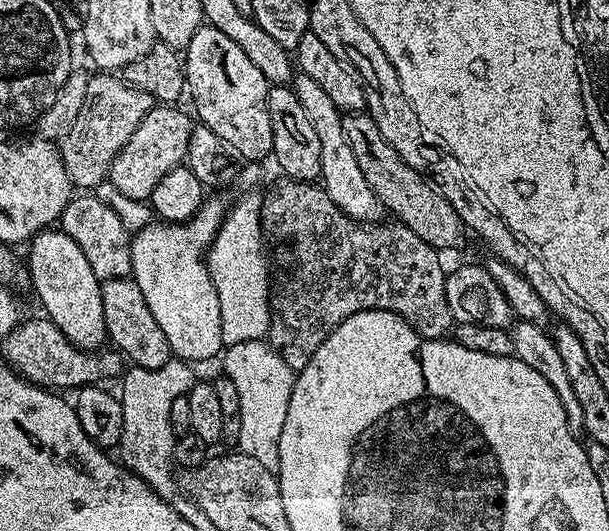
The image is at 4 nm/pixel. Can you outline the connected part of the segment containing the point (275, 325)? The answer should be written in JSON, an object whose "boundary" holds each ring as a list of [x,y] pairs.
{"boundary":[[[282,178],[279,181],[279,184],[270,193],[265,193],[262,196],[262,230],[263,233],[270,235],[271,232],[276,239],[290,244],[290,269],[287,270],[286,277],[279,284],[277,281],[276,295],[270,301],[268,343],[270,347],[276,350],[276,354],[280,354],[280,358],[284,358],[284,362],[288,362],[290,368],[300,370],[304,366],[308,366],[308,362],[312,362],[312,354],[316,354],[316,350],[320,350],[320,346],[326,341],[328,334],[332,334],[332,330],[336,330],[336,326],[340,326],[340,322],[344,322],[352,314],[363,312],[364,310],[379,308],[380,310],[397,312],[402,319],[408,321],[416,329],[423,340],[440,340],[451,331],[455,319],[448,306],[448,298],[446,297],[447,269],[442,268],[442,260],[438,257],[441,256],[439,249],[428,246],[428,242],[424,242],[424,238],[416,238],[416,234],[412,234],[412,230],[408,230],[408,226],[403,224],[397,222],[389,222],[390,224],[359,222],[350,216],[345,216],[336,206],[336,202],[332,202],[332,198],[328,198],[326,189],[317,183],[305,180],[291,180],[289,178]]]}

